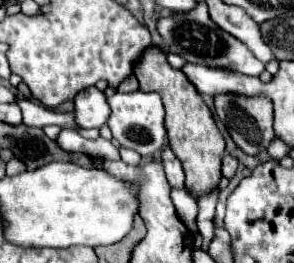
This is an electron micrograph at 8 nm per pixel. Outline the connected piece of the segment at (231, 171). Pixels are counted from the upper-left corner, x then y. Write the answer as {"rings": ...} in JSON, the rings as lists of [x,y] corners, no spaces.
{"rings":[[[224,156],[222,158],[222,176],[224,178],[232,178],[236,174],[236,168],[238,168],[238,160],[234,156]]]}

